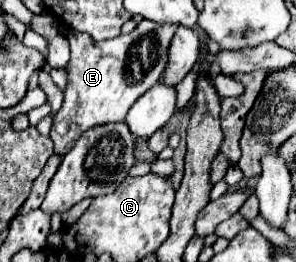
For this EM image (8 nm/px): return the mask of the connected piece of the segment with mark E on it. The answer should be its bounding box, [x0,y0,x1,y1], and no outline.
[51,19,179,155]

